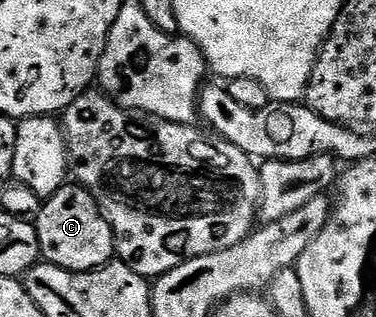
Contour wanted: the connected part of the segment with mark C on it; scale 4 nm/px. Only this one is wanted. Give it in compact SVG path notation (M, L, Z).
M63 185L55 195L44 201L33 225L39 237L42 261L52 262L66 270L97 270L116 257L113 228L84 186Z

